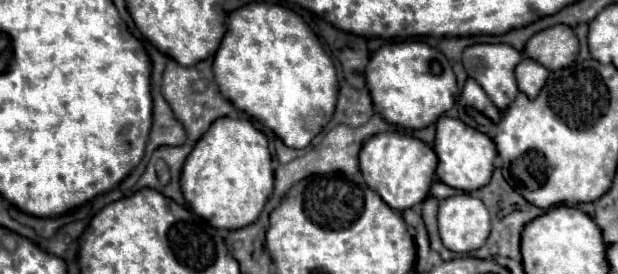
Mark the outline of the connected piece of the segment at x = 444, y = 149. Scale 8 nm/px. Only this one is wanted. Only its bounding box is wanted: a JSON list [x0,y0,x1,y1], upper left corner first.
[434,115,496,191]

